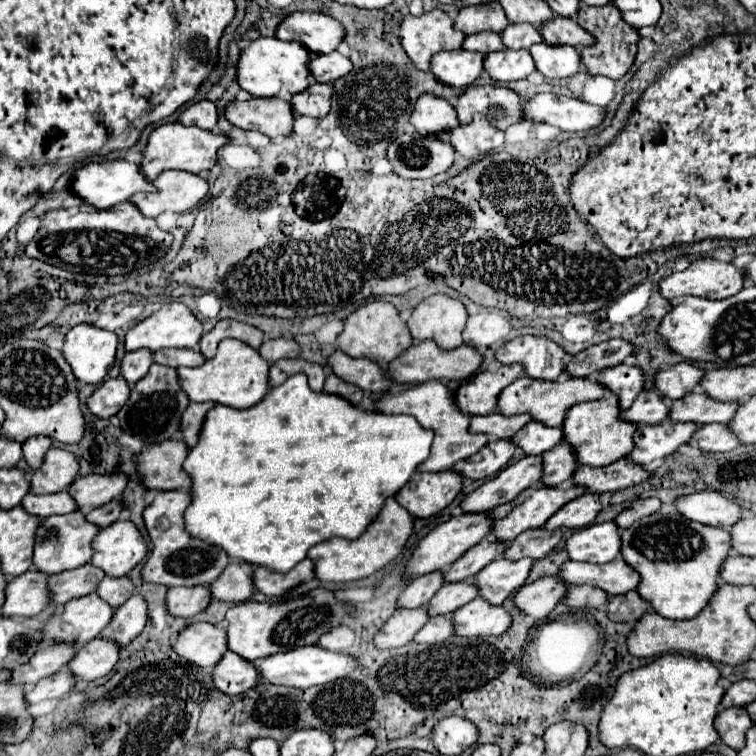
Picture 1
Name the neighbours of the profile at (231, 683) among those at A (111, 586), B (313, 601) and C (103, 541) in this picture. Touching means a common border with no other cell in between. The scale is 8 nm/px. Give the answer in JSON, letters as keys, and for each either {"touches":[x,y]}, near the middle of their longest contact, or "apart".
{"A":"apart","B":{"touches":[240,656]},"C":"apart"}

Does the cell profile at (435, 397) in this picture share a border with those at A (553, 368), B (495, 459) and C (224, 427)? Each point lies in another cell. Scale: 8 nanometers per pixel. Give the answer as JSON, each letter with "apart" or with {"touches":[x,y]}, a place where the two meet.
{"A":"apart","B":{"touches":[469,456]},"C":{"touches":[418,424]}}

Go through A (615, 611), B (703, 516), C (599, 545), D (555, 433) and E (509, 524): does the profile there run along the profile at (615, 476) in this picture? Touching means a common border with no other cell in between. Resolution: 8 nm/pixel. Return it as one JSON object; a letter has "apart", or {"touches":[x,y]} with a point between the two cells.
{"A":"apart","B":"apart","C":"apart","D":"apart","E":{"touches":[580,487]}}

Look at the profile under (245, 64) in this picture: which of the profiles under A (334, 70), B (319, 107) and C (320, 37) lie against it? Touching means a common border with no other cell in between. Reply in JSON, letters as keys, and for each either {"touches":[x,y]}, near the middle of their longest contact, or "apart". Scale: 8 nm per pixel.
{"A":{"touches":[309,68]},"B":{"touches":[300,92]},"C":{"touches":[292,41]}}

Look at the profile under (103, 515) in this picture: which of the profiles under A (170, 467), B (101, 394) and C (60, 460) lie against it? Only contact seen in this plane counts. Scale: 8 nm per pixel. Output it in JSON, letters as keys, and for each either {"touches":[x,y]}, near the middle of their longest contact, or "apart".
{"A":"apart","B":"apart","C":"apart"}

